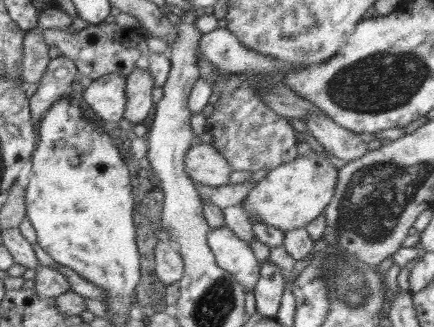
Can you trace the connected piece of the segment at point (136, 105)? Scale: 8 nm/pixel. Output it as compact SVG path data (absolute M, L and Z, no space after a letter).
M135 68L126 77L125 97L127 97L127 105L125 105L125 114L123 119L137 125L144 121L151 110L153 110L153 77L146 70Z

